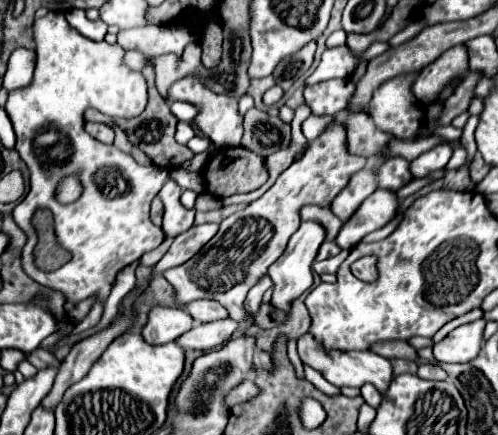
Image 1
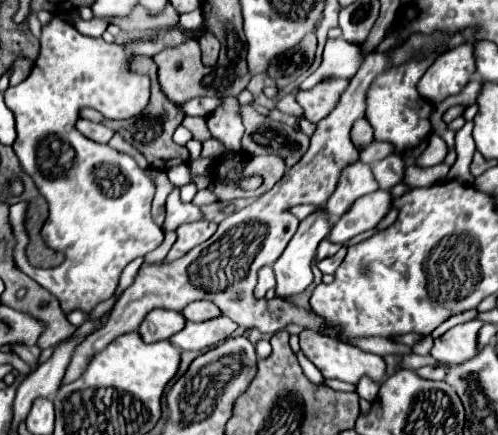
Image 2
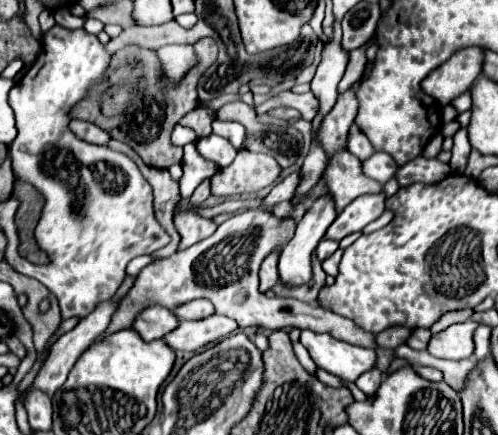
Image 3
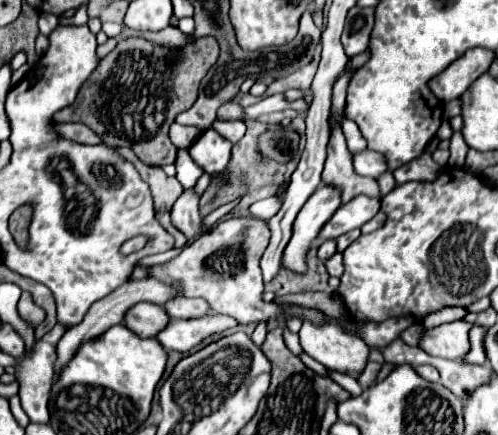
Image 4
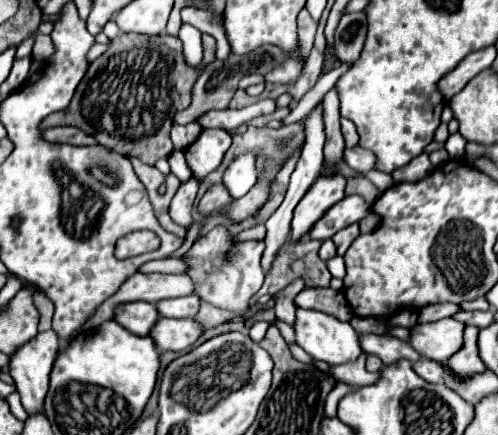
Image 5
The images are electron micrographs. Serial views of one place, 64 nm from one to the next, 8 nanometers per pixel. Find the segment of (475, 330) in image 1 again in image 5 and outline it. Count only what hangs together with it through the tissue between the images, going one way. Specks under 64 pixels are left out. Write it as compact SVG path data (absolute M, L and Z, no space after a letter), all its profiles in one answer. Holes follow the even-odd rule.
M444 318L432 324L416 324L412 328L410 344L426 358L444 362L464 346L464 328L466 324Z

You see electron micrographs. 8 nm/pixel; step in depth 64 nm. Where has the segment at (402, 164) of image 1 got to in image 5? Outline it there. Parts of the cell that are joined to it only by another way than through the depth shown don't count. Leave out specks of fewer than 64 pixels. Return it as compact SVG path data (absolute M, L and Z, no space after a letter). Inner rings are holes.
M356 146L356 148L346 148L346 164L348 164L352 170L356 170L358 174L366 174L366 172L370 172L370 170L376 168L378 160L376 160L376 156L374 156L372 152L368 152L366 148Z

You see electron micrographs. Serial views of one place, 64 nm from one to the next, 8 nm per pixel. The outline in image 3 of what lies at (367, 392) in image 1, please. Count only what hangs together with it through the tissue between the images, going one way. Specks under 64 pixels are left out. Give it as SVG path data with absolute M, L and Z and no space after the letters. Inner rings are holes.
M374 368L372 372L364 372L364 374L356 380L356 386L358 386L366 396L372 396L372 394L378 390L380 382L382 382L382 378L380 378L380 370Z

